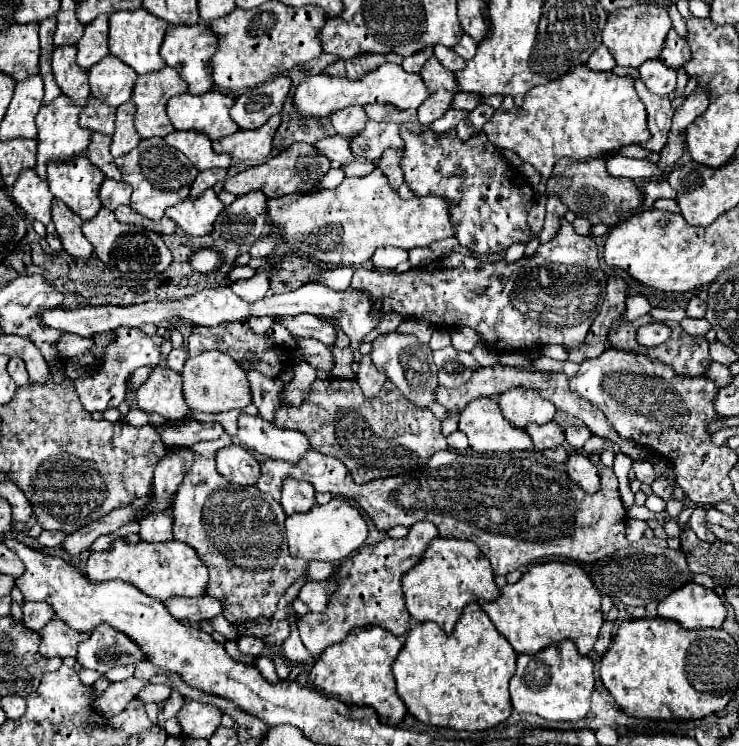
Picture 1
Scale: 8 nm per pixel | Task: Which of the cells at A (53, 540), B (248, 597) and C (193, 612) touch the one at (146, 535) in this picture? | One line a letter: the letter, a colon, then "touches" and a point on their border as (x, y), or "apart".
A: apart
B: touches (172, 523)
C: apart

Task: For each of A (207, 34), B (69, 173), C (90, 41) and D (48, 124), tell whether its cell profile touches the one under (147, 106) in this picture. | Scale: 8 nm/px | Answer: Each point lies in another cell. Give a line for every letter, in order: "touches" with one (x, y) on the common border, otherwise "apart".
A: touches (179, 74)
B: apart
C: apart
D: apart

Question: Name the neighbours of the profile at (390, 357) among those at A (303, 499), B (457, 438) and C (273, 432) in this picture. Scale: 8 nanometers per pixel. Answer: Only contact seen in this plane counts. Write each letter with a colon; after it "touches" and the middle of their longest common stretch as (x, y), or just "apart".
A: apart
B: apart
C: apart

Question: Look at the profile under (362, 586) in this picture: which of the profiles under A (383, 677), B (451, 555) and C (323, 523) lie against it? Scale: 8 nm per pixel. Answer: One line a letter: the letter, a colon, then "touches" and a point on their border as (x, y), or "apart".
A: touches (357, 627)
B: touches (410, 569)
C: touches (351, 555)

